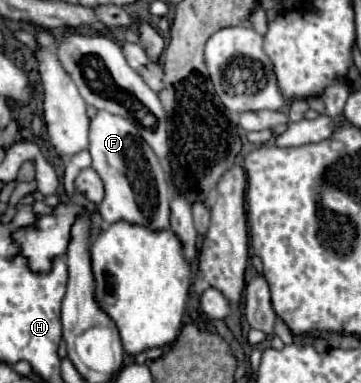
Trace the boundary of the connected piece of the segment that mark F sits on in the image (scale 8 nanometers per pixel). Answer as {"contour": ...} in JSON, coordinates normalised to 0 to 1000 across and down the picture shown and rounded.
{"contour":[[[271,290],[249,316],[249,379],[255,436],[288,473],[294,514],[271,535],[288,577],[355,577],[416,598],[465,598],[471,572],[471,488],[460,478],[454,446],[438,410],[382,352],[382,326],[360,311],[310,300],[299,290]]]}

